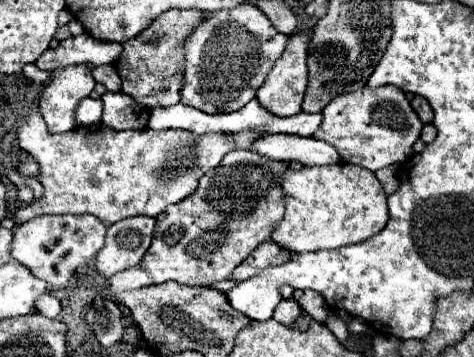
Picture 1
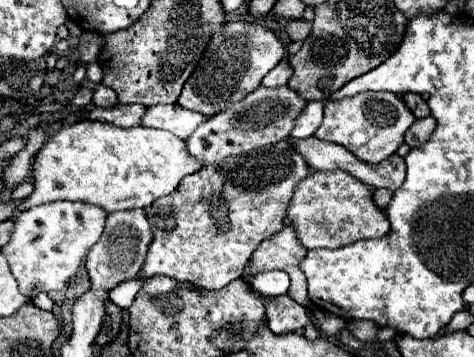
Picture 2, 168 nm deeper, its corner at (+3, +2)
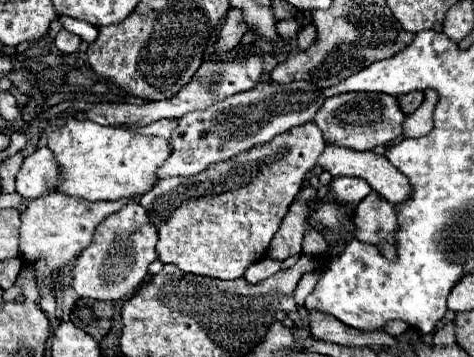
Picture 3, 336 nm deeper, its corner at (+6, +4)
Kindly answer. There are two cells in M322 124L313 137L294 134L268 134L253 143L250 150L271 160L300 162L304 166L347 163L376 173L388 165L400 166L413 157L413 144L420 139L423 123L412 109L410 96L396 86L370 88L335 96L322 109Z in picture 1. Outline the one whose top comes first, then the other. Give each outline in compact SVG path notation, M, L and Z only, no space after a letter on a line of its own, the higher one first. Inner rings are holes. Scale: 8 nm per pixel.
M396 86L370 88L335 96L322 109L322 124L314 138L336 147L343 163L367 168L376 173L388 165L400 166L413 157L413 144L420 139L423 123L412 109L410 96Z
M268 134L253 143L250 150L271 160L300 162L304 166L343 163L336 147L314 137L294 134Z

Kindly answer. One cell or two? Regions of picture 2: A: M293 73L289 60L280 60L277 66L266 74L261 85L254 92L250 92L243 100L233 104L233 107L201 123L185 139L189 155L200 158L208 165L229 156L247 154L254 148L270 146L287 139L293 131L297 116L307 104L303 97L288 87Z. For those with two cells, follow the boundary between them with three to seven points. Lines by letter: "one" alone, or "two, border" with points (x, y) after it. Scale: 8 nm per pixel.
A: two, border (261, 85), (264, 84), (267, 87), (287, 86)

